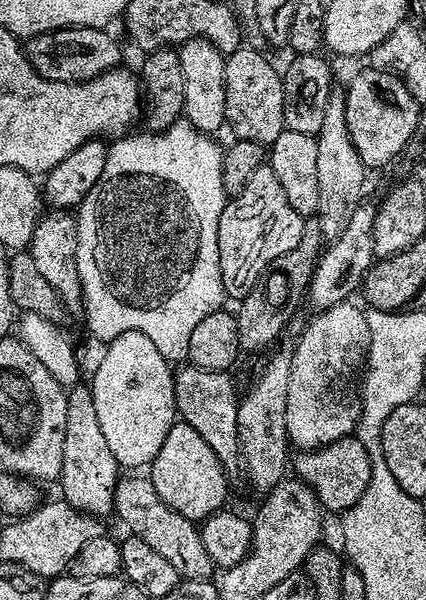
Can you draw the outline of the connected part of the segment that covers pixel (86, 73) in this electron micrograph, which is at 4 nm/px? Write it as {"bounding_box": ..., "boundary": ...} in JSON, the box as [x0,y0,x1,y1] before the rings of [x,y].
{"bounding_box":[23,26,122,82],"boundary":[[[68,26],[24,39],[23,49],[31,68],[35,68],[39,76],[52,82],[86,82],[122,65],[121,46],[109,33],[105,28]]]}

